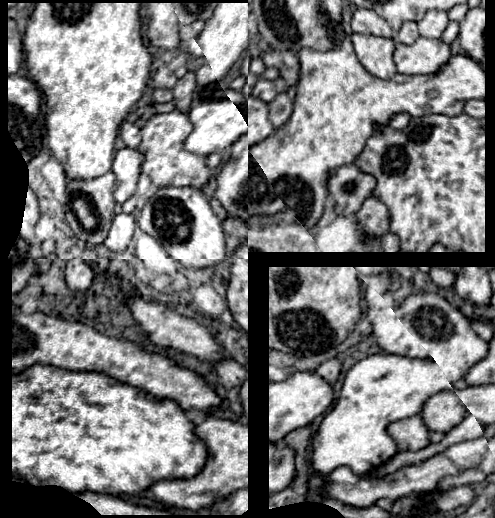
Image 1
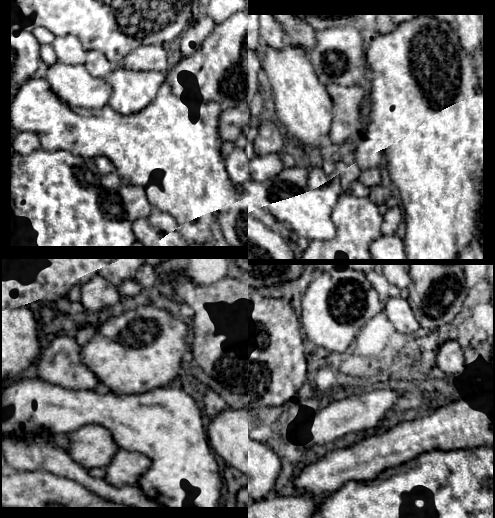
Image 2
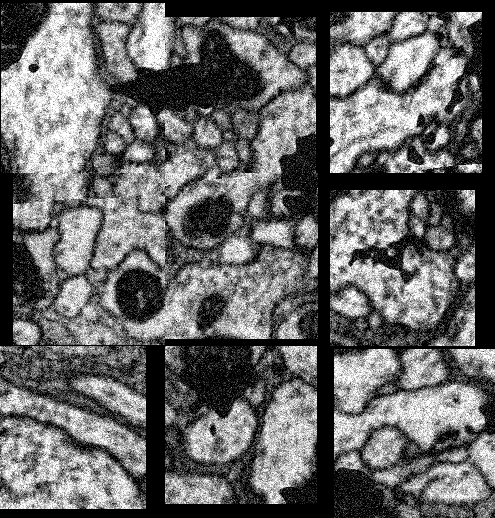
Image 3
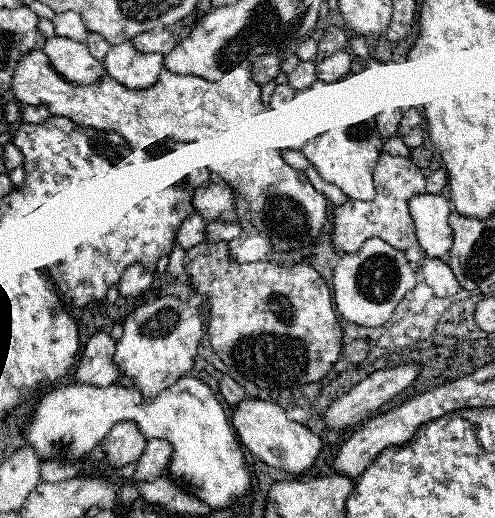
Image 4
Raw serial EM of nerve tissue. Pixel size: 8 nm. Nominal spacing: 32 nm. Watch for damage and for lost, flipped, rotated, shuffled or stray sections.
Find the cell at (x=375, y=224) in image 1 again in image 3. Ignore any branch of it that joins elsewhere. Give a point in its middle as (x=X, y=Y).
(x=307, y=230)

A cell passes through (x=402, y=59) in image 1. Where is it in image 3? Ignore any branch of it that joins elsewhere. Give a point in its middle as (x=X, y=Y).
(x=408, y=63)

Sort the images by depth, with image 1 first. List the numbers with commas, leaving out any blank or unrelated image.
1, 2, 4, 3

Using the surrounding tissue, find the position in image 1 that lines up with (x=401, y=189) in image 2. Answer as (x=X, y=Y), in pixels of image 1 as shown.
(x=127, y=108)

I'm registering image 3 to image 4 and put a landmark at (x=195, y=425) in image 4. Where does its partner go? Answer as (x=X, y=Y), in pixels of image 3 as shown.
(x=290, y=429)

